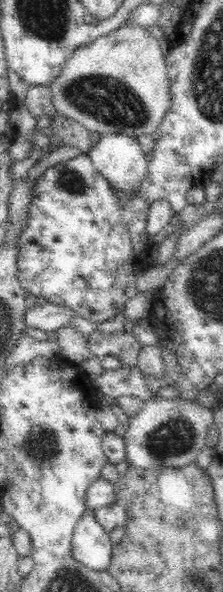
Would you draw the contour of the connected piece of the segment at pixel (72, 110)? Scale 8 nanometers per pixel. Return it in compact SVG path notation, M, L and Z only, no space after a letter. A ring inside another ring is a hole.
M125 21L117 30L98 37L87 45L77 47L71 53L71 57L63 61L59 75L51 83L46 84L51 90L51 104L55 113L79 122L88 132L98 131L101 135L153 135L171 107L165 56L157 41L148 27Z

